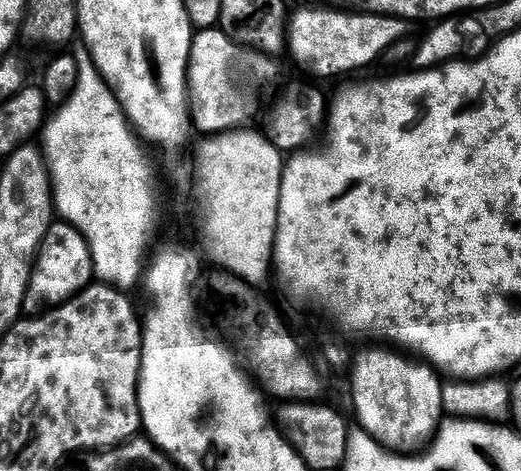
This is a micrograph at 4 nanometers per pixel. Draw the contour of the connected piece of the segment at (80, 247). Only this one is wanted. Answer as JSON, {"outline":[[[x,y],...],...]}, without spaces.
{"outline":[[[55,223],[51,225],[42,248],[38,251],[34,274],[28,283],[28,295],[24,299],[24,310],[30,315],[45,313],[48,309],[72,300],[94,280],[92,255],[82,232],[71,225]]]}

